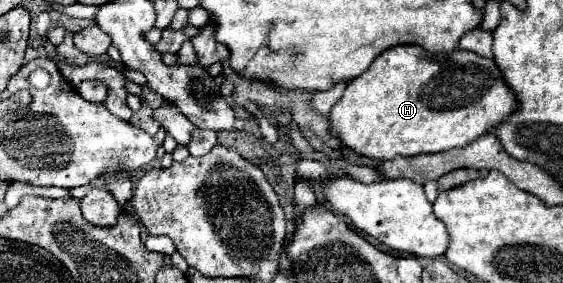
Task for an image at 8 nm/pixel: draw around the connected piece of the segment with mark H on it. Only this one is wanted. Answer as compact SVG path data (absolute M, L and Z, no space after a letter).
M395 45L383 51L363 75L349 81L343 97L329 113L331 131L355 153L373 157L377 161L393 159L397 155L411 157L465 147L507 121L519 107L519 99L513 97L515 93L499 73L501 71L493 59L475 55L471 51L457 49L445 55L431 55L431 51L417 45Z

